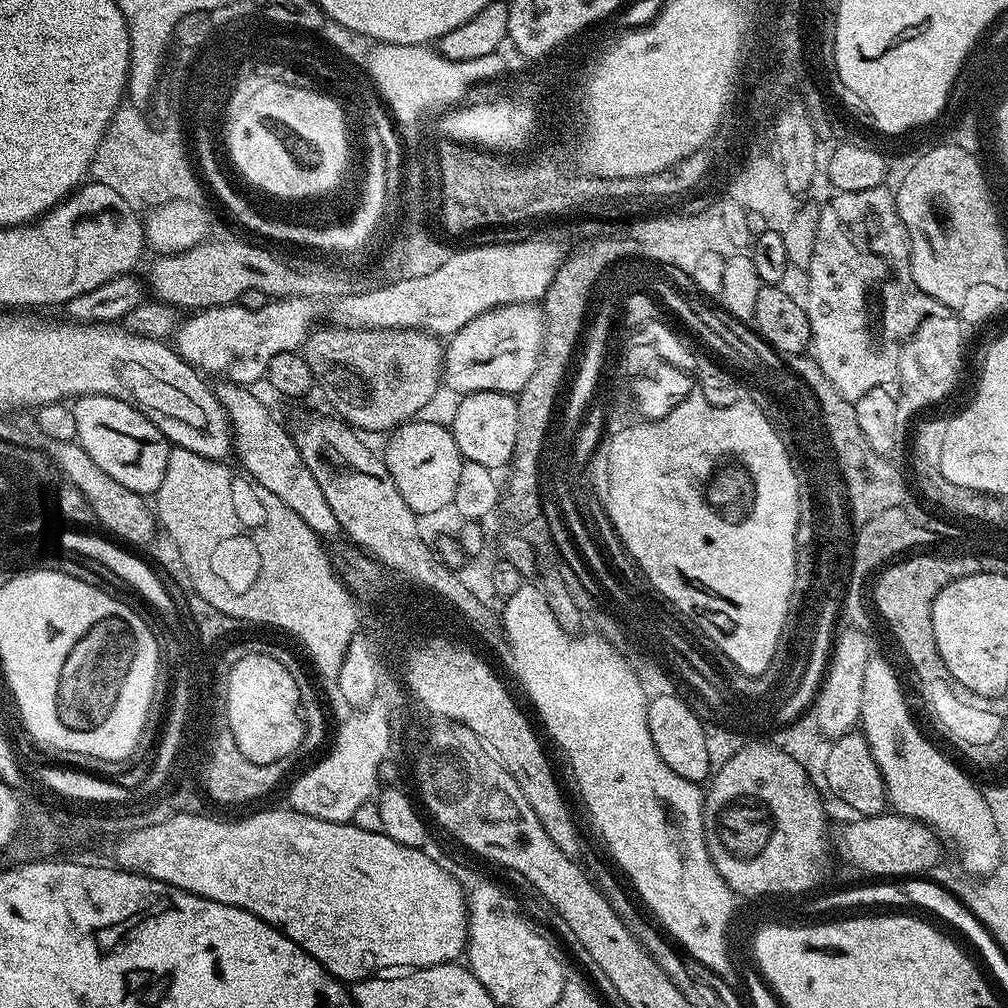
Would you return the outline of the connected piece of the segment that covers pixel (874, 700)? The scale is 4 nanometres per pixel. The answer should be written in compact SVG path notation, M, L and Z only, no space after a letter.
M873 655L862 678L862 710L859 731L866 738L870 754L884 779L884 794L897 816L920 820L941 841L956 851L960 864L968 872L987 878L995 872L1005 851L1000 832L990 814L981 785L976 785L958 765L947 760L912 721L912 712L904 701L904 688L896 672L880 657Z

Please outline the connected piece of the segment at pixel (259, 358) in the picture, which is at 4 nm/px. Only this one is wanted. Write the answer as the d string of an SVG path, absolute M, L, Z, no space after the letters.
M290 296L269 299L262 310L246 310L239 302L196 310L189 315L192 316L189 320L179 321L174 333L174 347L187 364L195 365L201 373L252 386L255 380L263 381L267 377L270 358L274 354L295 352L305 343L320 316L316 304L319 303L312 298Z

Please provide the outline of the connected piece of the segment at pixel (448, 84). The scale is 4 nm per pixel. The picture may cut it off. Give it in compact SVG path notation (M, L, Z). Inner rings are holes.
M376 44L368 56L366 72L371 77L387 111L399 119L423 117L424 112L451 109L459 105L473 86L491 81L504 68L499 51L482 58L466 58L466 62L454 62L440 55L426 44Z

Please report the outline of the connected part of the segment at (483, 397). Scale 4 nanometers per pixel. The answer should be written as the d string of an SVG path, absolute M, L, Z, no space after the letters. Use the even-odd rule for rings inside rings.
M469 392L457 400L460 401L452 412L450 427L461 457L493 470L503 469L512 459L514 437L518 434L516 396L506 392Z

